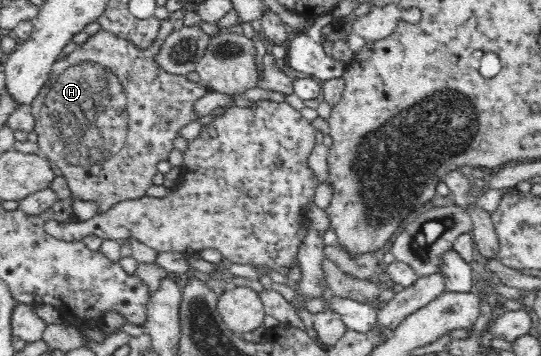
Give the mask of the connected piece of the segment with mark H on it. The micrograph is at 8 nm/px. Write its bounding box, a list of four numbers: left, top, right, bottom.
[28,20,211,215]

